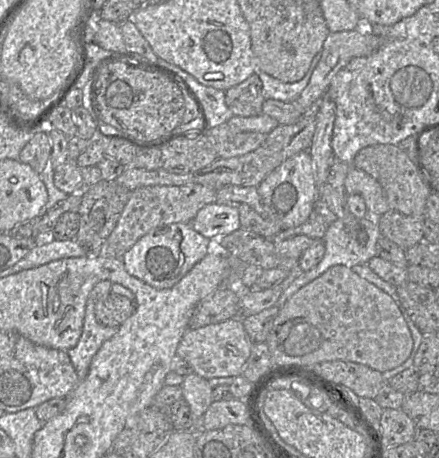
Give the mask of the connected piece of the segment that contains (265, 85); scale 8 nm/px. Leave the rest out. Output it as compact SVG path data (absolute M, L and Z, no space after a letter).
M321 51L311 61L306 75L298 82L286 83L271 77L263 71L258 73L262 82L262 95L265 100L273 99L282 102L294 102L307 86L311 75L321 58Z

